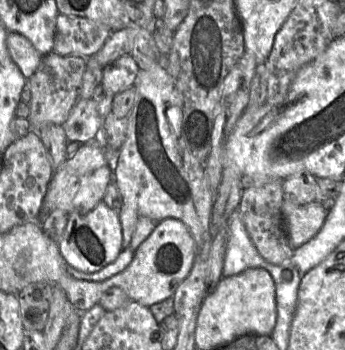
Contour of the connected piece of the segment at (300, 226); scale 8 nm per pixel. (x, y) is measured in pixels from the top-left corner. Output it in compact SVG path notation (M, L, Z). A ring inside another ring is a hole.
M283 199L283 225L291 246L297 249L312 239L322 228L328 213L319 201L297 205Z

